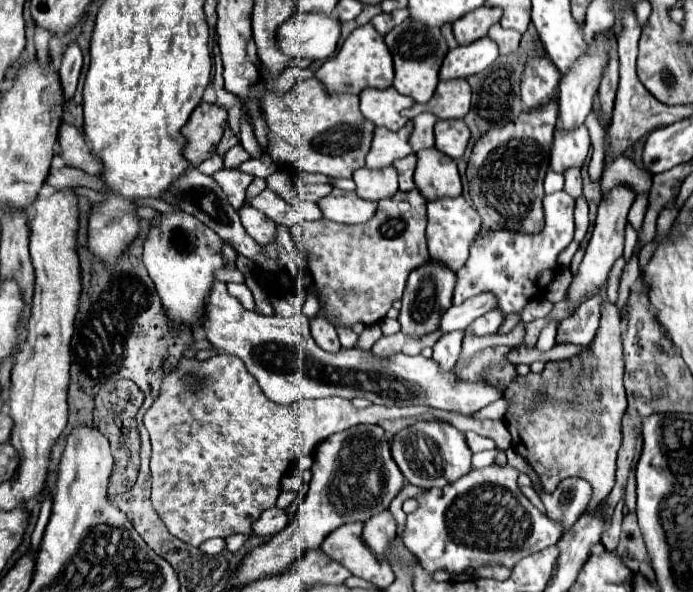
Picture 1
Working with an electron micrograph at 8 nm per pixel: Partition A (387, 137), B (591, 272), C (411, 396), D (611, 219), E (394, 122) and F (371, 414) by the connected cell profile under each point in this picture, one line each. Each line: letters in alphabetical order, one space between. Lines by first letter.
A
B D
C
E
F

